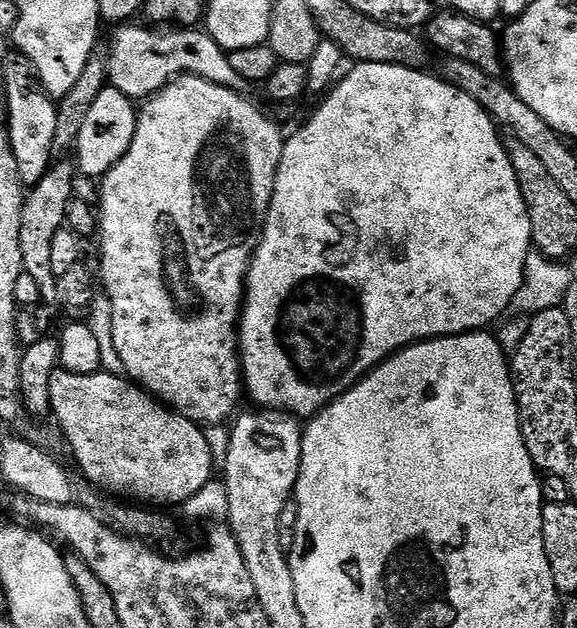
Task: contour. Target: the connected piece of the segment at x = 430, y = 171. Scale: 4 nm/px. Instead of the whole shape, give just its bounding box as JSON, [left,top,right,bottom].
[239,62,533,418]

